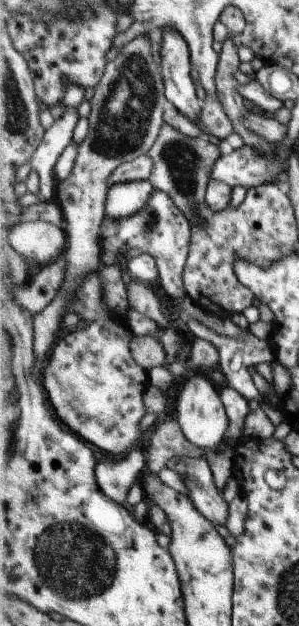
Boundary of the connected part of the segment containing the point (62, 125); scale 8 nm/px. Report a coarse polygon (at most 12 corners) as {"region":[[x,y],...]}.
{"region":[[78,107],[47,129],[31,158],[40,178],[35,202],[57,194],[57,160],[74,141]]}

